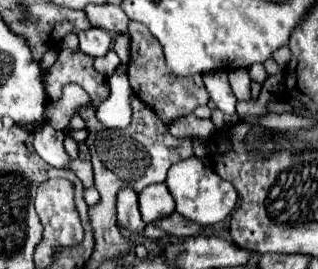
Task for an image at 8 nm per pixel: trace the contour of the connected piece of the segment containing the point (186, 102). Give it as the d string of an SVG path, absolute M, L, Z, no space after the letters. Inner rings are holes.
M129 22L129 36L131 36L131 60L127 64L127 76L131 82L133 92L137 98L147 104L165 126L175 122L177 118L189 116L197 106L209 102L209 94L203 86L203 80L199 74L189 78L175 78L165 66L161 44L155 40L155 36L139 22Z

